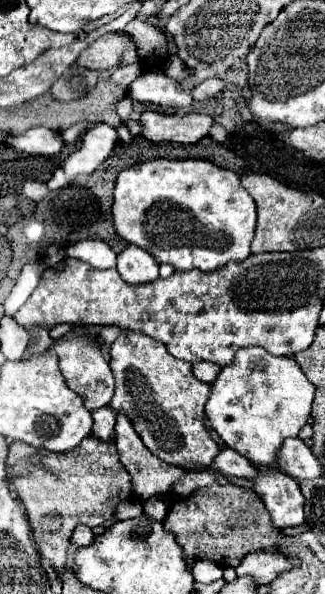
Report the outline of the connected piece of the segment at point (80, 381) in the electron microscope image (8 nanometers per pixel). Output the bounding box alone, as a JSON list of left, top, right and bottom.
[50,331,114,411]

